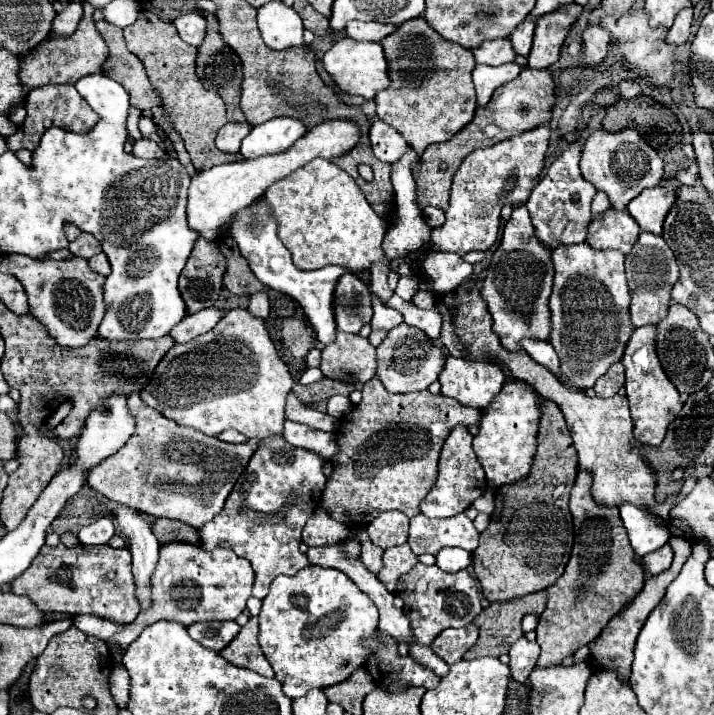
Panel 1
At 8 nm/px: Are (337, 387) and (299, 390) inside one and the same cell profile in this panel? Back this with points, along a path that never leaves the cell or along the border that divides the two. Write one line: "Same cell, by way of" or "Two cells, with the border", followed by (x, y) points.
Same cell, by way of (318, 386)

